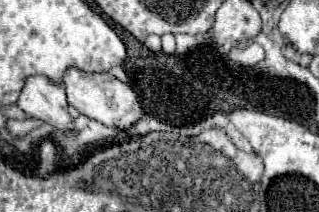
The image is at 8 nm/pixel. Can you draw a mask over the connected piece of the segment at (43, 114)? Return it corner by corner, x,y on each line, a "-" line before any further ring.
32,76
26,80
26,86
18,100
18,108
22,108
32,118
40,118
56,126
62,132
74,132
74,122
68,114
64,88
52,84
44,76

